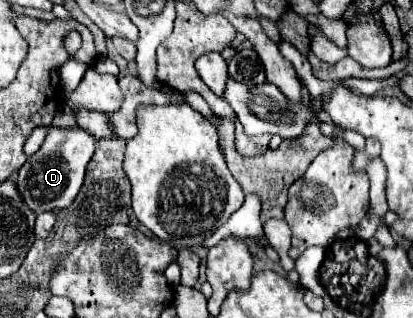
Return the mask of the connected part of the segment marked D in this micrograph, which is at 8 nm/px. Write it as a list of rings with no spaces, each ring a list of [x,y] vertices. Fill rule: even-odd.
[[[49,127],[49,133],[41,149],[27,159],[27,167],[25,169],[21,167],[17,175],[17,185],[25,203],[35,213],[59,211],[69,207],[83,185],[85,167],[91,161],[95,149],[97,149],[97,141],[81,127],[71,127],[71,129]]]

